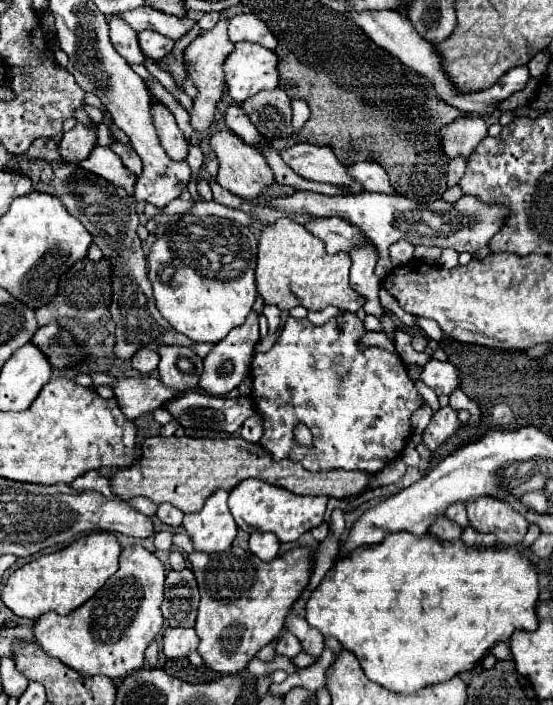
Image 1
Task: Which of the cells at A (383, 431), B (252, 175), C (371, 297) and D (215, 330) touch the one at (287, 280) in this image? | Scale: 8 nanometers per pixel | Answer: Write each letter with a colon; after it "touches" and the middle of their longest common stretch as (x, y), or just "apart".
A: touches (349, 311)
B: apart
C: touches (351, 285)
D: touches (255, 264)

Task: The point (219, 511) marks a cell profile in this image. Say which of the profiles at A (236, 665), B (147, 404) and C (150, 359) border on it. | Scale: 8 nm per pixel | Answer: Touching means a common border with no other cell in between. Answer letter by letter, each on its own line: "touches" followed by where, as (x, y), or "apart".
A: touches (212, 552)
B: apart
C: apart

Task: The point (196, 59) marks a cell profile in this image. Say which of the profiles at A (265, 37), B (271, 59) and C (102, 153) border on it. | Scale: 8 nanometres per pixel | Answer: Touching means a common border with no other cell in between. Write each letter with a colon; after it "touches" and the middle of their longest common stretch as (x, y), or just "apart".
A: touches (228, 34)
B: touches (223, 67)
C: apart

